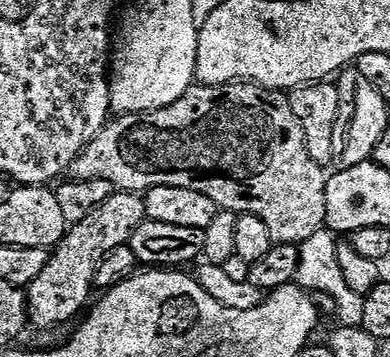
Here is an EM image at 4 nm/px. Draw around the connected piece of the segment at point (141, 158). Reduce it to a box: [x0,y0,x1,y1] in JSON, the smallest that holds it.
[71,81,326,245]

